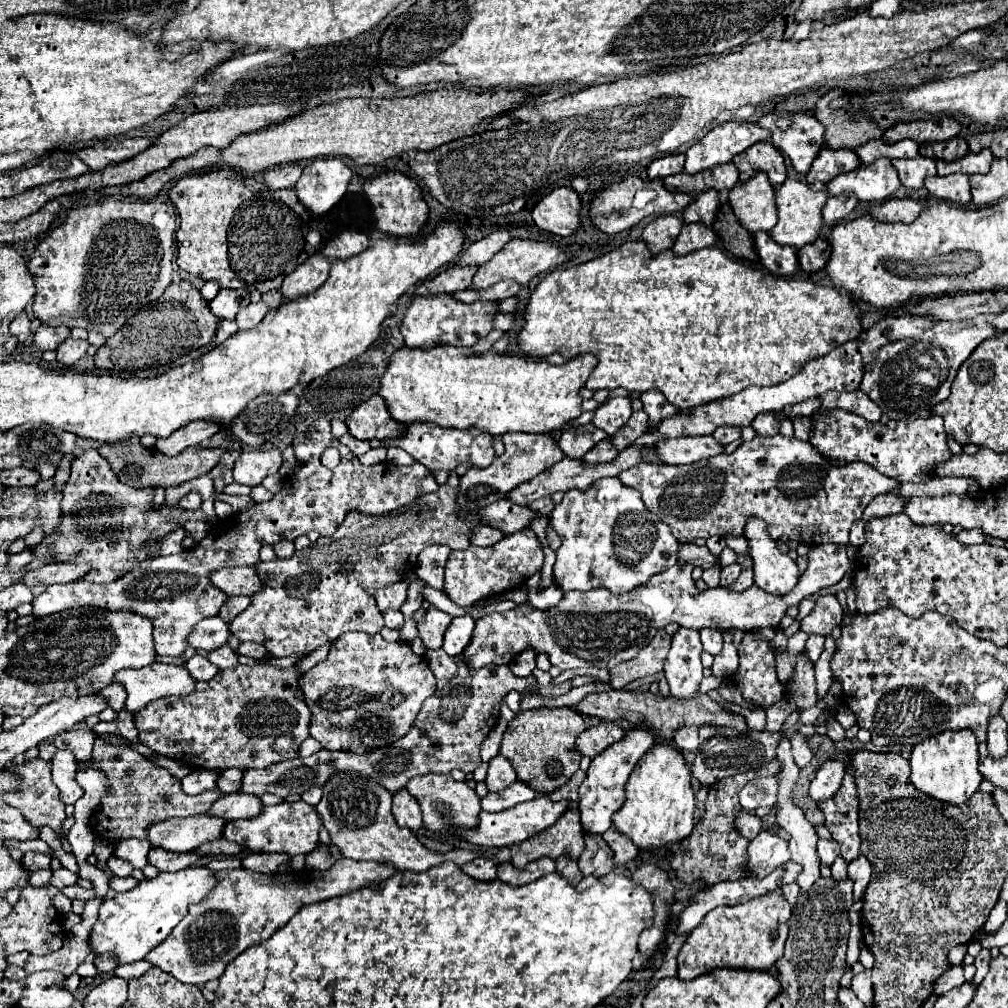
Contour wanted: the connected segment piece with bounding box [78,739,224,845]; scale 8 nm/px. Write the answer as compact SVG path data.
M96 739L90 763L78 763L78 769L84 769L88 765L100 769L108 779L108 795L94 809L90 827L100 839L108 841L110 845L114 845L120 839L132 839L132 837L148 839L150 825L172 817L190 817L198 813L208 813L212 803L224 797L220 789L204 791L200 795L190 797L182 791L180 779L172 777L166 769L150 763L137 751L106 743L102 739Z

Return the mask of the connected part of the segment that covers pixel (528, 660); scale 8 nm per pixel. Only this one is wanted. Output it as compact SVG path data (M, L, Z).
M526 651L526 653L518 655L518 659L514 659L508 667L516 677L528 677L532 673L532 669L536 667L534 659L536 659L536 655L532 651Z

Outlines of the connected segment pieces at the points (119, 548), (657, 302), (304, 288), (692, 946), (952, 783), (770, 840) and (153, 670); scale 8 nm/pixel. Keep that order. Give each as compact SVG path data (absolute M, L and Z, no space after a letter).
M86 449L74 459L70 479L62 493L62 525L54 531L54 535L44 537L32 553L34 557L56 557L60 563L70 561L90 565L94 571L86 575L86 581L110 583L120 579L140 561L148 559L148 555L158 551L158 537L164 537L180 527L174 521L164 521L154 509L152 489L134 489L120 483L96 449Z
M630 241L630 243L624 243L618 249L606 253L594 261L576 265L570 269L550 271L538 283L538 287L532 291L524 319L526 319L524 329L518 335L518 347L520 347L522 355L542 359L542 357L548 357L550 353L556 351L564 359L568 359L568 357L576 357L580 353L592 353L598 357L598 367L592 371L592 375L588 379L588 389L598 391L598 389L622 387L626 391L638 391L638 393L644 393L648 389L658 389L678 409L692 409L692 407L698 407L698 405L704 405L704 403L710 403L716 399L730 397L734 393L740 393L748 385L784 383L792 375L796 375L808 361L830 353L834 347L840 347L848 341L858 339L862 333L860 313L856 311L854 303L850 301L850 295L844 291L838 291L832 287L822 287L822 285L816 285L816 283L804 281L804 279L786 279L786 277L770 275L768 271L752 269L752 267L744 265L742 261L732 259L726 251L722 251L718 247L706 247L706 249L688 253L684 257L678 257L672 251L662 251L660 255L652 255L644 241Z
M322 255L308 257L302 265L298 265L290 275L286 275L282 283L284 299L298 299L304 295L314 293L330 273L330 261Z
M780 891L752 899L746 905L712 909L710 913L706 913L702 923L690 933L678 953L678 979L692 981L698 975L722 967L768 971L784 953L790 909L790 903L782 899Z
M970 729L960 731L942 731L936 737L930 737L912 749L912 783L926 795L932 795L944 803L966 803L980 787L982 773L978 771L978 741Z
M762 829L760 835L750 841L748 857L750 857L748 861L750 871L756 877L766 877L770 875L770 871L774 871L776 867L780 867L790 859L790 851L788 843L782 837L774 835L768 829Z
M150 663L138 671L118 671L118 675L114 675L114 683L120 683L128 693L126 711L136 713L154 699L168 695L190 695L196 681L190 677L186 667Z

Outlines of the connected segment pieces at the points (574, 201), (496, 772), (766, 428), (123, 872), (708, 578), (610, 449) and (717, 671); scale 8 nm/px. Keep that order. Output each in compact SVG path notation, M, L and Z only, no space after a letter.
M558 187L544 195L532 209L532 219L542 231L560 237L572 235L580 227L580 199L570 187Z
M496 755L490 761L490 769L488 769L488 777L486 777L486 785L490 791L502 791L508 785L512 785L516 781L516 771L512 767L512 763L504 757L504 755Z
M762 413L754 419L752 427L758 435L778 435L780 431L780 419L774 413Z
M110 857L110 859L108 859L108 867L110 867L110 871L112 871L116 877L130 877L130 873L134 871L134 867L132 867L128 861L118 859L118 857Z
M715 565L703 572L702 579L709 588L716 588L720 583L721 566Z
M604 439L602 443L598 443L598 447L594 447L594 451L588 451L584 457L586 465L598 465L598 463L608 463L614 461L618 455L618 449L614 447L614 443L610 439Z
M728 635L724 637L722 651L714 657L712 673L720 679L728 679L736 669L738 669L738 653L736 653L736 645L732 643L732 635Z

